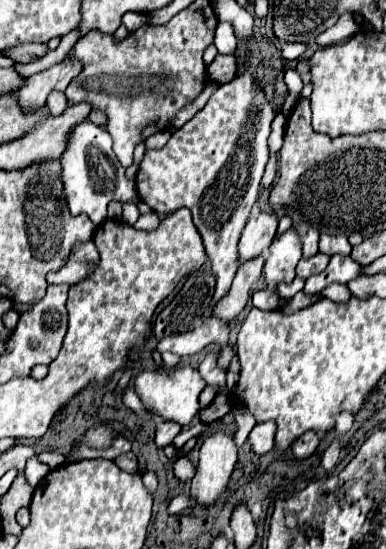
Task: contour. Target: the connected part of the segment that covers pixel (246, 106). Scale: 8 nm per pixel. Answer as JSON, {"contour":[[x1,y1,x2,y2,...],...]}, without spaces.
{"contour":[[243,63,235,79,215,89,207,105,187,121,179,131,173,131,161,149,147,149,135,177,135,187,143,203,157,215,175,213,187,207,193,223,203,239,205,253,217,277,213,305,223,299,237,269,237,241,255,205,259,183,269,159,267,137,275,109,265,101,265,93,249,63]]}

